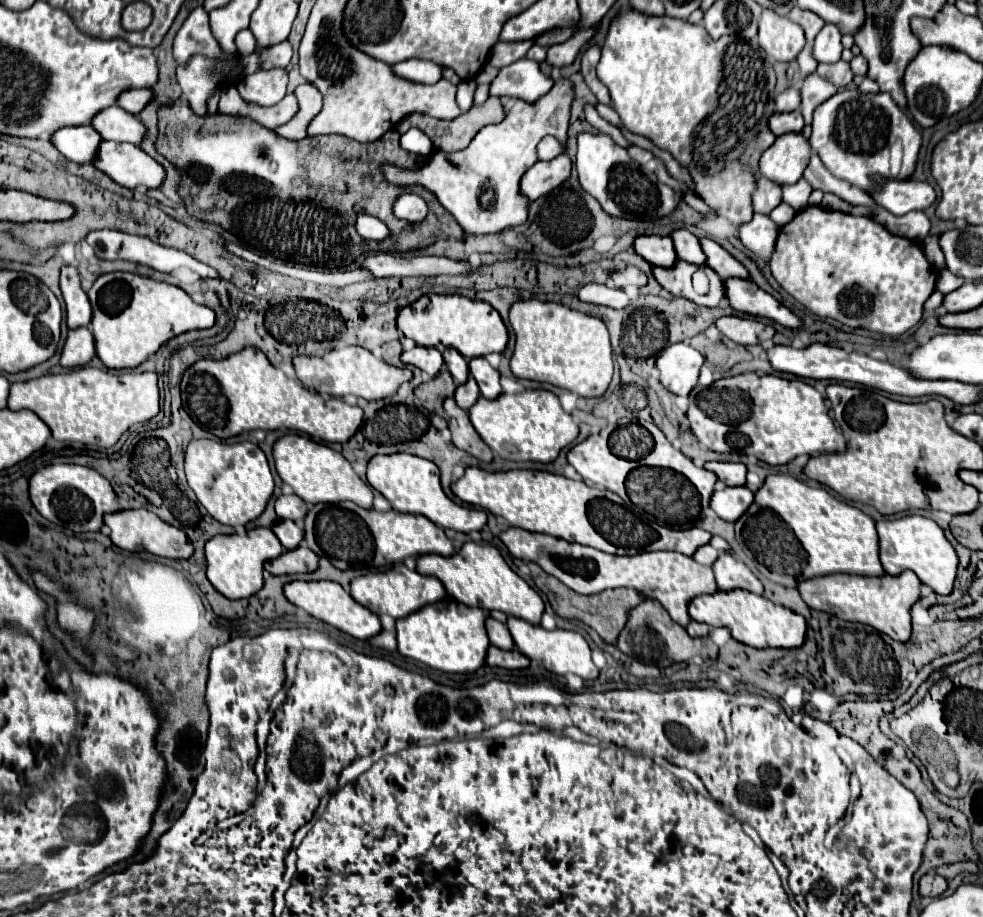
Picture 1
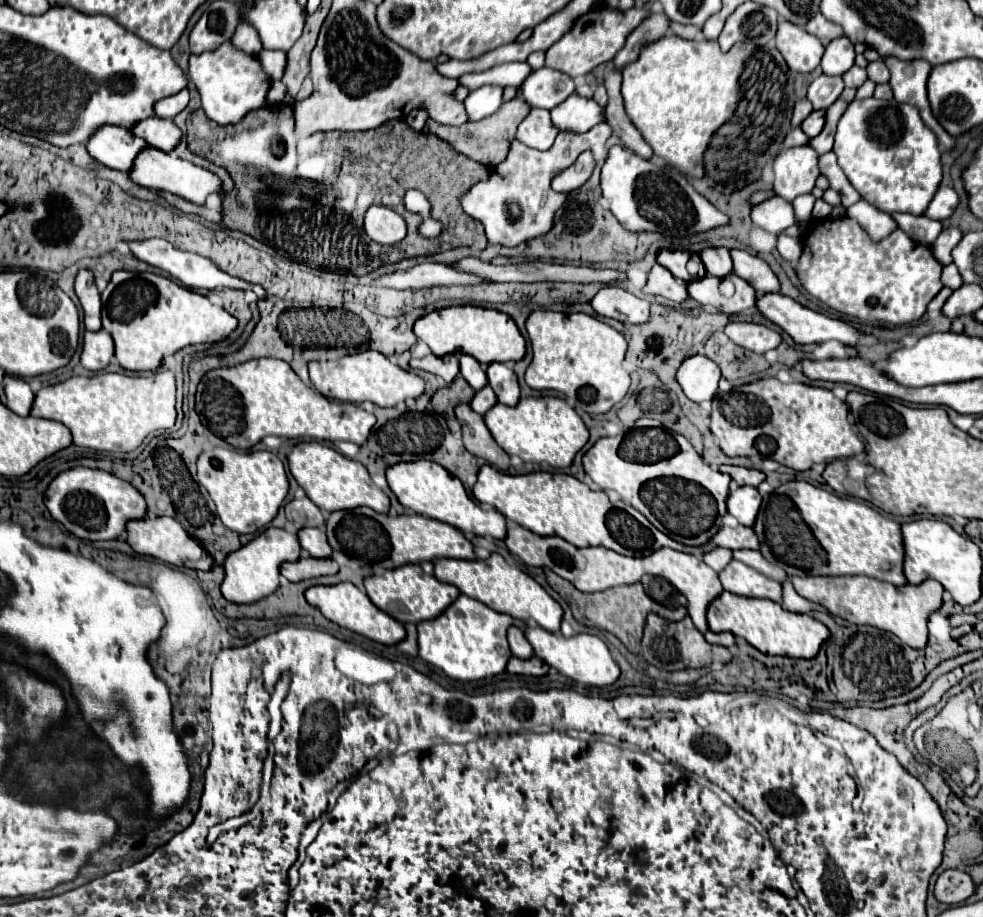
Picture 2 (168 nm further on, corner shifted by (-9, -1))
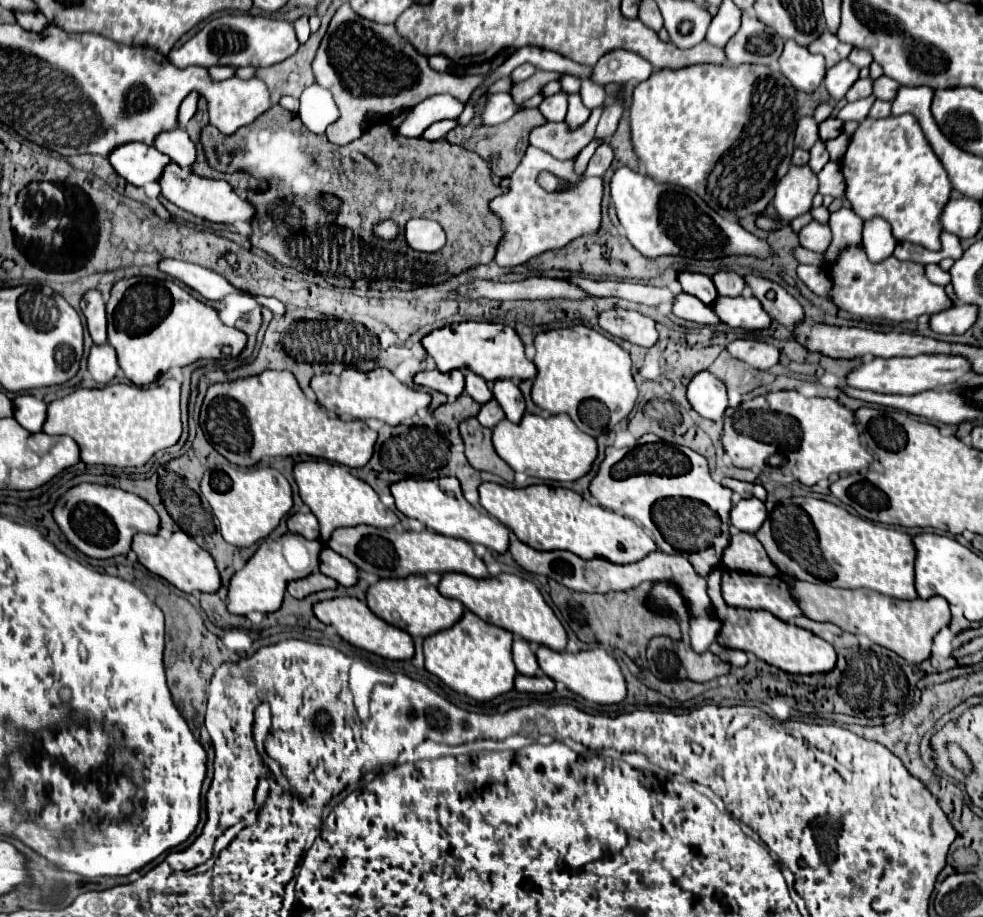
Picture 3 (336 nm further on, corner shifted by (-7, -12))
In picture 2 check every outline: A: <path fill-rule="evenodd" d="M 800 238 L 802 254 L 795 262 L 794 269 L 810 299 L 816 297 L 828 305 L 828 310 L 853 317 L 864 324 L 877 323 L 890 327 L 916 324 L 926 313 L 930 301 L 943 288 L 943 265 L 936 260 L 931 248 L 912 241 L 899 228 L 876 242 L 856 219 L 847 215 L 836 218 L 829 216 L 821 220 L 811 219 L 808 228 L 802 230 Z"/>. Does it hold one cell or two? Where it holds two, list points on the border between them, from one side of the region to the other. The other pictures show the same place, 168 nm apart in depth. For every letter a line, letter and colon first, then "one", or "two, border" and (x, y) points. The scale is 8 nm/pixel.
A: one

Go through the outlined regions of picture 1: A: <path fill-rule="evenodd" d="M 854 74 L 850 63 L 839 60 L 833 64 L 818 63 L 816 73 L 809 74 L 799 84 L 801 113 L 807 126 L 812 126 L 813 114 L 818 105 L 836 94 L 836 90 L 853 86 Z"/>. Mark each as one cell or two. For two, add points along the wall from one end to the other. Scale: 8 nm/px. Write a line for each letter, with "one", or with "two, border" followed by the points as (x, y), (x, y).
A: two, border (815, 73), (832, 83), (836, 89)

